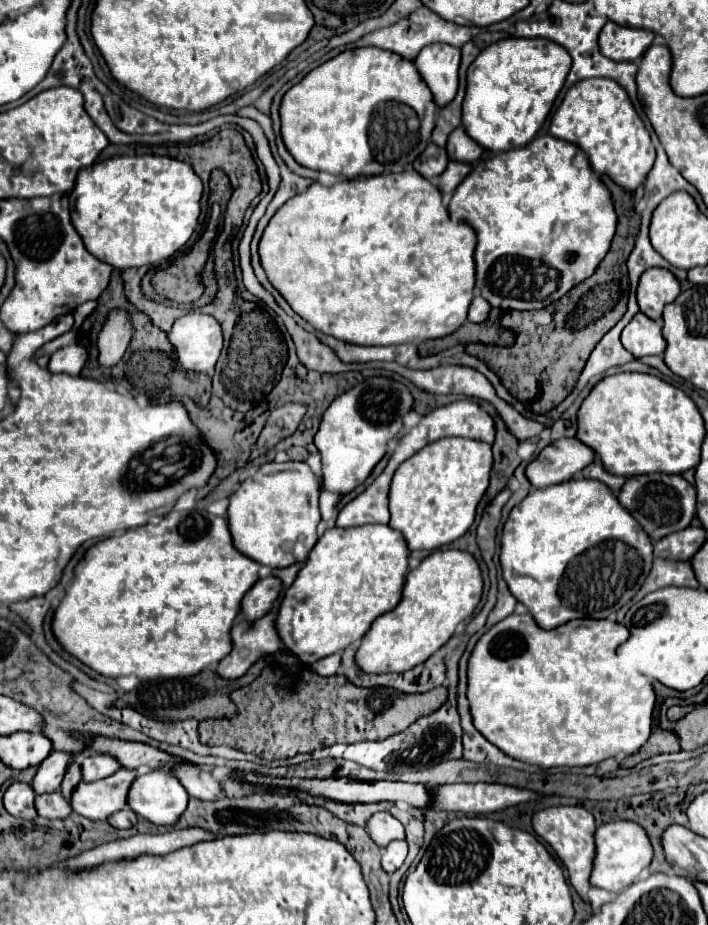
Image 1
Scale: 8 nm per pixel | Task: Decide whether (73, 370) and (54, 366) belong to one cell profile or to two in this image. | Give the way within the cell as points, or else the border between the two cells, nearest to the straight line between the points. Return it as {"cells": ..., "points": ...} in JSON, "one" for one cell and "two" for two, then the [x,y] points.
{"cells":"one","points":[[64,365]]}

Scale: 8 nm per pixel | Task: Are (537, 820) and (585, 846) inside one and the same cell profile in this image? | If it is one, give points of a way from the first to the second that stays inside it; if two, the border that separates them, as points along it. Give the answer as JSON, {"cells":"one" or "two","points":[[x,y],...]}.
{"cells":"one","points":[[563,818]]}

